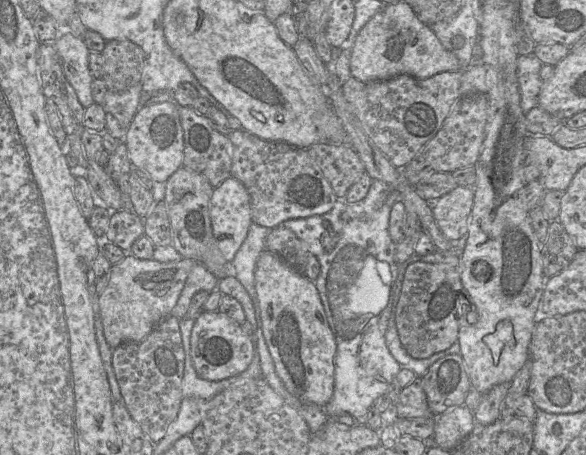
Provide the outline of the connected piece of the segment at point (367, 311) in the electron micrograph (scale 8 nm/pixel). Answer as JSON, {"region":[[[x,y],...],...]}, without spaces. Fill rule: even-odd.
{"region":[[[372,180],[368,194],[359,202],[347,203],[344,199],[337,199],[333,208],[325,214],[290,219],[282,224],[305,243],[320,263],[320,273],[314,283],[336,341],[334,392],[324,407],[302,403],[288,392],[276,373],[263,335],[255,290],[255,269],[260,253],[266,249],[265,240],[271,229],[252,222],[231,262],[233,272],[230,271],[230,275],[243,285],[254,307],[262,377],[274,392],[303,417],[311,434],[322,430],[328,418],[343,412],[353,416],[357,424],[366,425],[369,408],[378,397],[387,394],[390,384],[396,380],[402,368],[386,345],[385,333],[391,311],[399,300],[406,269],[414,259],[421,259],[421,256],[414,253],[402,264],[395,261],[396,244],[389,234],[389,220],[392,207],[398,200],[396,190],[379,180]]]}

